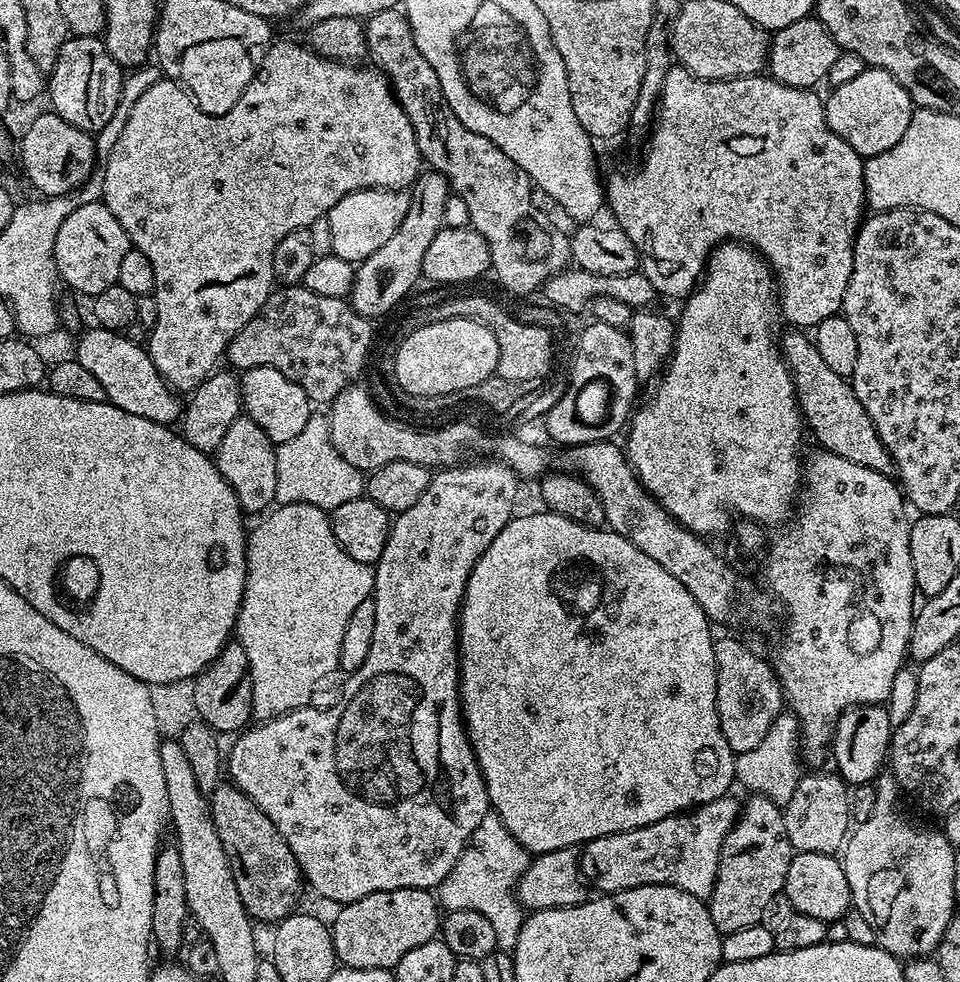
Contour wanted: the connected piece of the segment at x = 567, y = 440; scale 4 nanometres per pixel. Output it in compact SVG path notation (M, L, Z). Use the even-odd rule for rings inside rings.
M588 322L576 344L573 372L568 376L564 393L548 412L544 424L556 444L575 446L612 440L615 432L629 423L636 400L638 381L634 370L634 350L625 329Z

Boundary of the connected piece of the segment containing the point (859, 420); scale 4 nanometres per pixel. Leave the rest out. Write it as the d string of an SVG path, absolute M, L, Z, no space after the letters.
M788 330L779 337L778 347L788 364L792 381L796 387L796 405L800 407L800 415L807 431L816 435L816 440L825 452L838 454L838 458L847 458L849 462L858 462L858 466L867 466L870 470L878 470L878 474L892 476L894 465L882 438L874 430L874 422L870 422L870 414L858 402L851 383L845 377L834 374L830 366L826 366L822 354L818 354L815 343L808 340L803 331Z

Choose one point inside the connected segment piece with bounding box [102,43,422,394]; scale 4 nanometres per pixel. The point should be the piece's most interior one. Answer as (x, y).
(207, 198)

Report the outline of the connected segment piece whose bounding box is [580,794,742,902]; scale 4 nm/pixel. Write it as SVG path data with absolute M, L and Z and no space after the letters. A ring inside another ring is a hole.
M729 794L650 826L594 838L580 852L580 871L597 893L611 894L651 884L669 884L707 902L718 874L720 851L740 818L741 801Z

